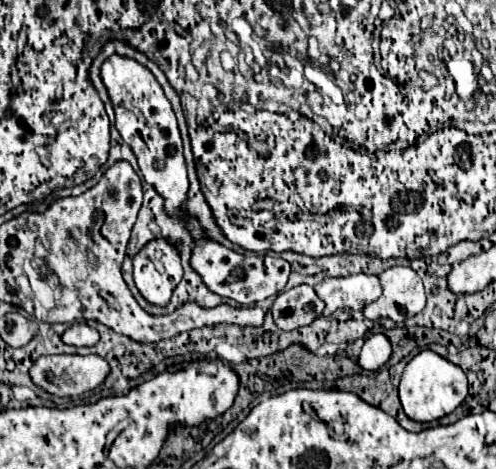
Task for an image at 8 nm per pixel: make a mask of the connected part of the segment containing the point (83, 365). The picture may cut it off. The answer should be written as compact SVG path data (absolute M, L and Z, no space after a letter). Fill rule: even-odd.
M51 355L35 361L31 379L47 393L73 397L99 387L109 371L107 361L99 355Z

